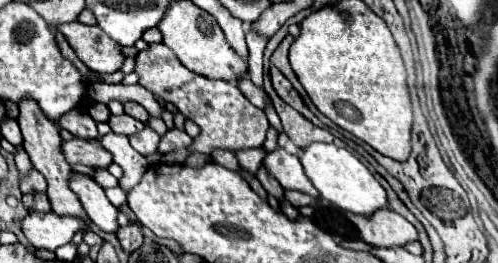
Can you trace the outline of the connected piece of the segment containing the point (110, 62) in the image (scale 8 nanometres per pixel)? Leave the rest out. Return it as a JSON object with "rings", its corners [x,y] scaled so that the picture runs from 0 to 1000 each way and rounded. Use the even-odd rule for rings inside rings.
{"rings":[[[143,84],[143,91],[122,91],[118,122],[135,144],[155,221],[187,274],[219,281],[243,259],[247,243],[243,175],[227,160],[199,99]]]}

